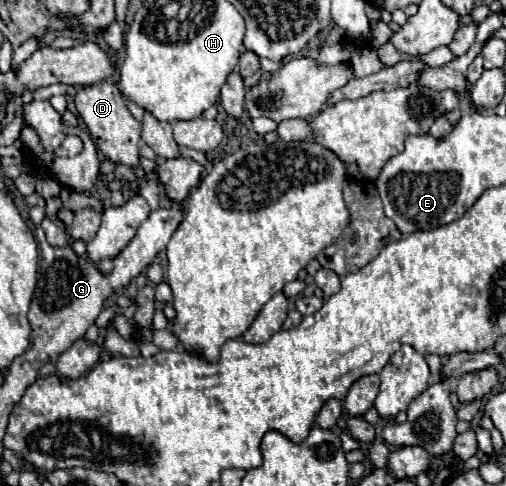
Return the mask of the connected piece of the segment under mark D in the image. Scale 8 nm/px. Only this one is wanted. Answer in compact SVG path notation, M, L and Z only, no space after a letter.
M100 82L86 86L78 90L76 98L76 110L82 116L84 124L88 126L88 132L96 144L96 148L110 158L116 164L126 164L136 168L138 166L138 140L140 140L140 124L132 118L132 114L126 108L126 100L116 88L114 82Z

